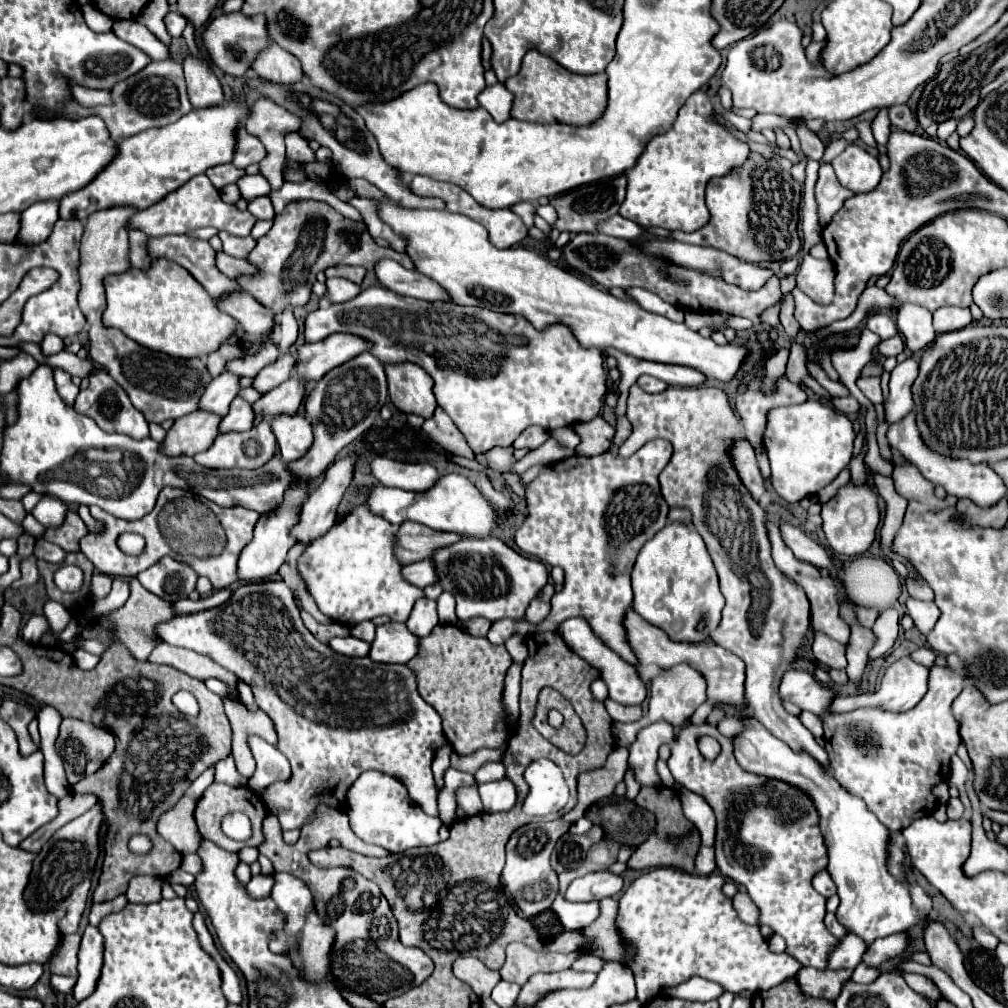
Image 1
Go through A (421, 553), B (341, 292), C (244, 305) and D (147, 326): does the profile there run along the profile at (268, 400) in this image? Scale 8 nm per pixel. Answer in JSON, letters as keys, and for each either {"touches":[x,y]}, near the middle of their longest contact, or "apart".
{"A":"apart","B":"apart","C":"apart","D":"apart"}

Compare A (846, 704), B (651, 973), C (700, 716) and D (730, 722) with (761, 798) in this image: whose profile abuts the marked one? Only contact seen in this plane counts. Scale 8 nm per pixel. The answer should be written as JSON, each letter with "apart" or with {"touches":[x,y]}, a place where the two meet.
{"A":"apart","B":{"touches":[794,957]},"C":{"touches":[697,724]},"D":{"touches":[723,734]}}

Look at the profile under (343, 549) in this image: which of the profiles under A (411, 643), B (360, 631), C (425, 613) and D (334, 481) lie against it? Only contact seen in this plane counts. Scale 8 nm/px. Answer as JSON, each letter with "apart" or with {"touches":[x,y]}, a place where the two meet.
{"A":{"touches":[397,621]},"B":{"touches":[360,622]},"C":{"touches":[413,607]},"D":{"touches":[321,535]}}

